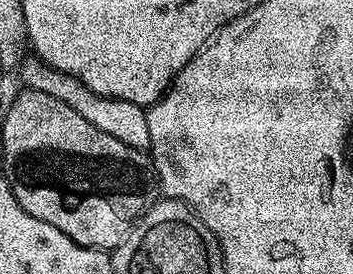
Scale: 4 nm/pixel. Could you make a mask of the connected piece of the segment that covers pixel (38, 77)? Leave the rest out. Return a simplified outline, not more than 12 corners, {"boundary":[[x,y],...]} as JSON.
{"boundary":[[38,59],[22,84],[69,103],[97,131],[150,150],[144,106],[97,95]]}

